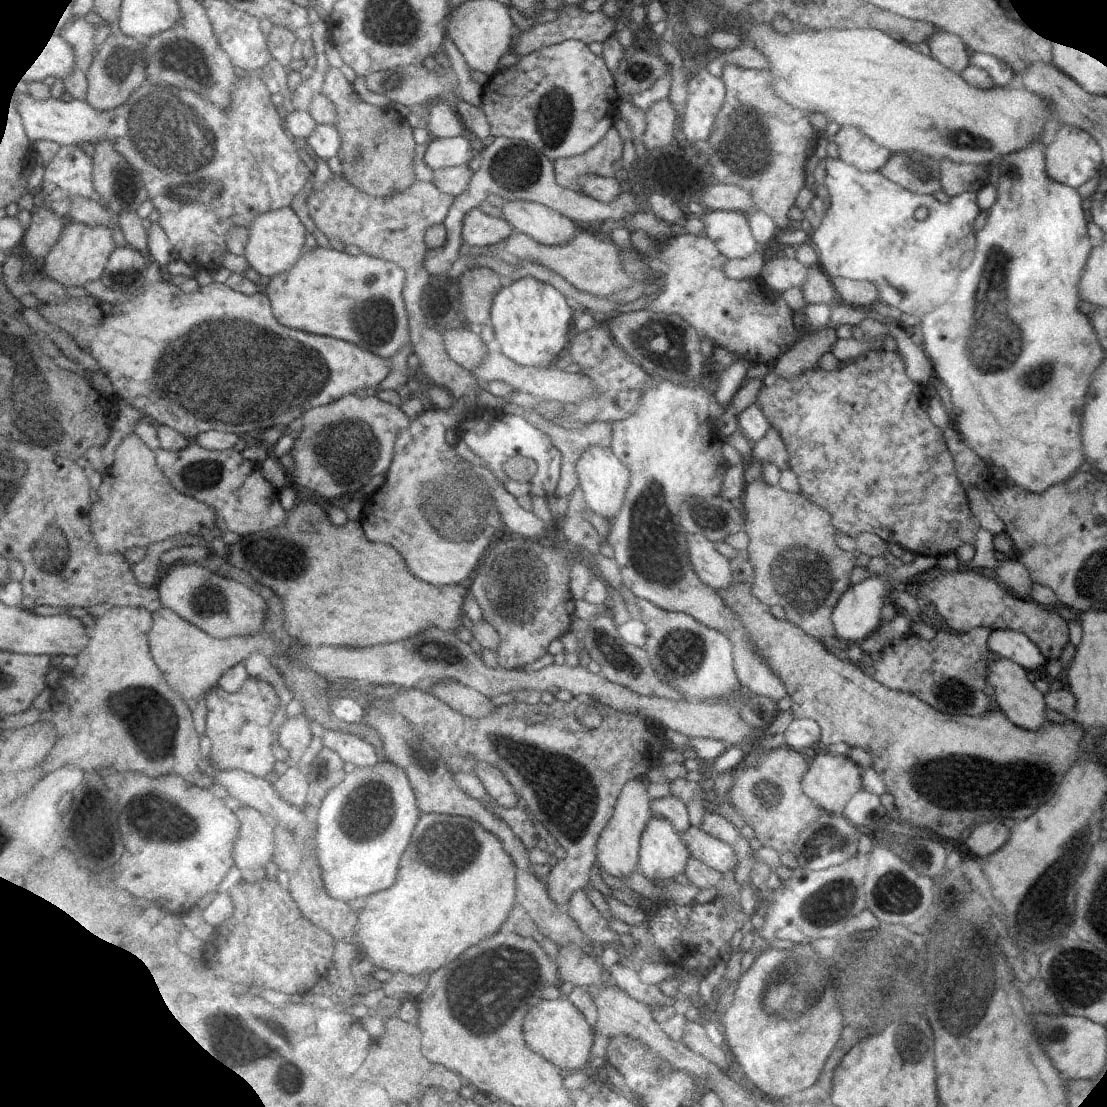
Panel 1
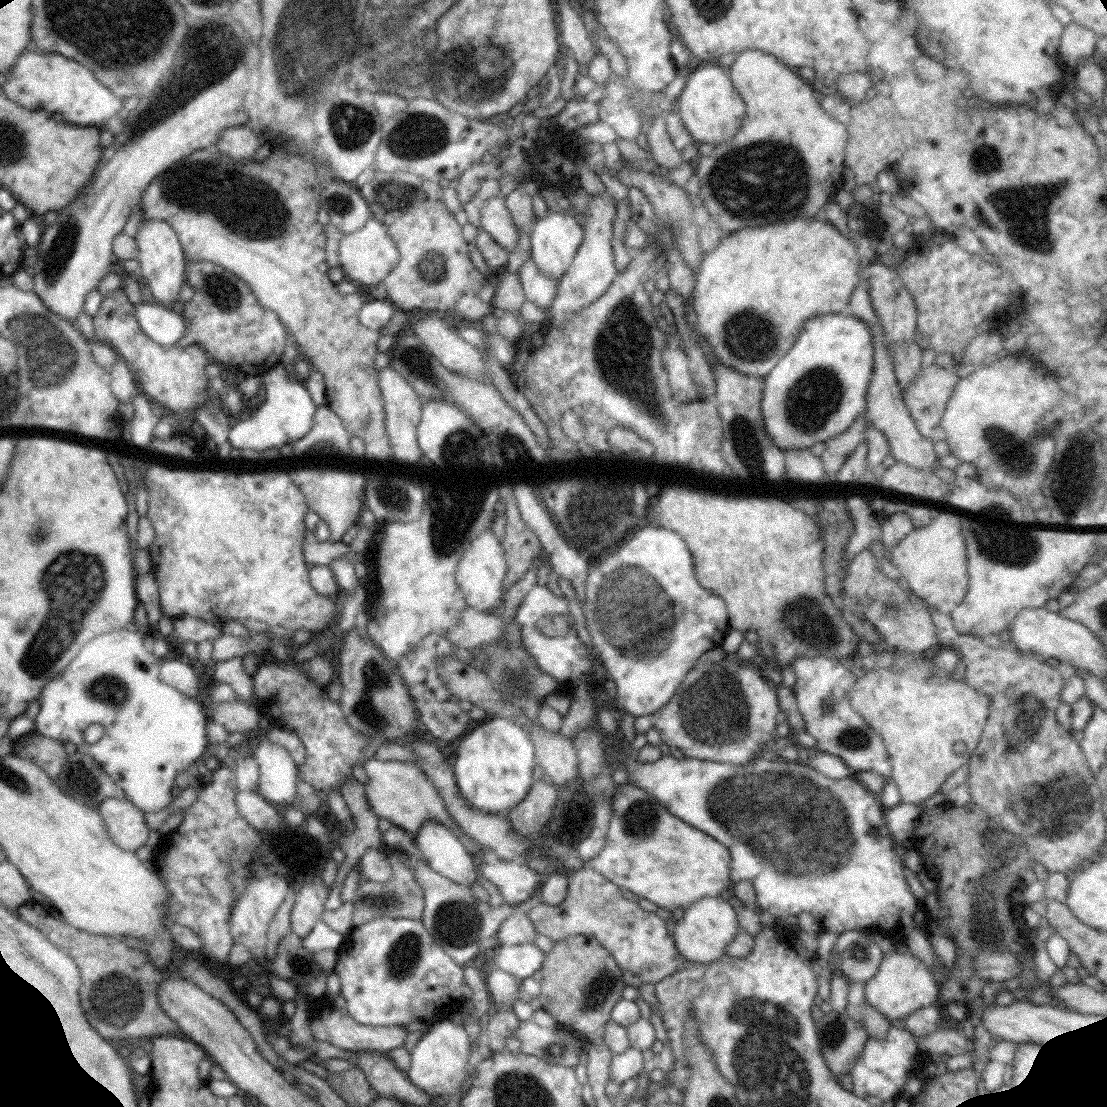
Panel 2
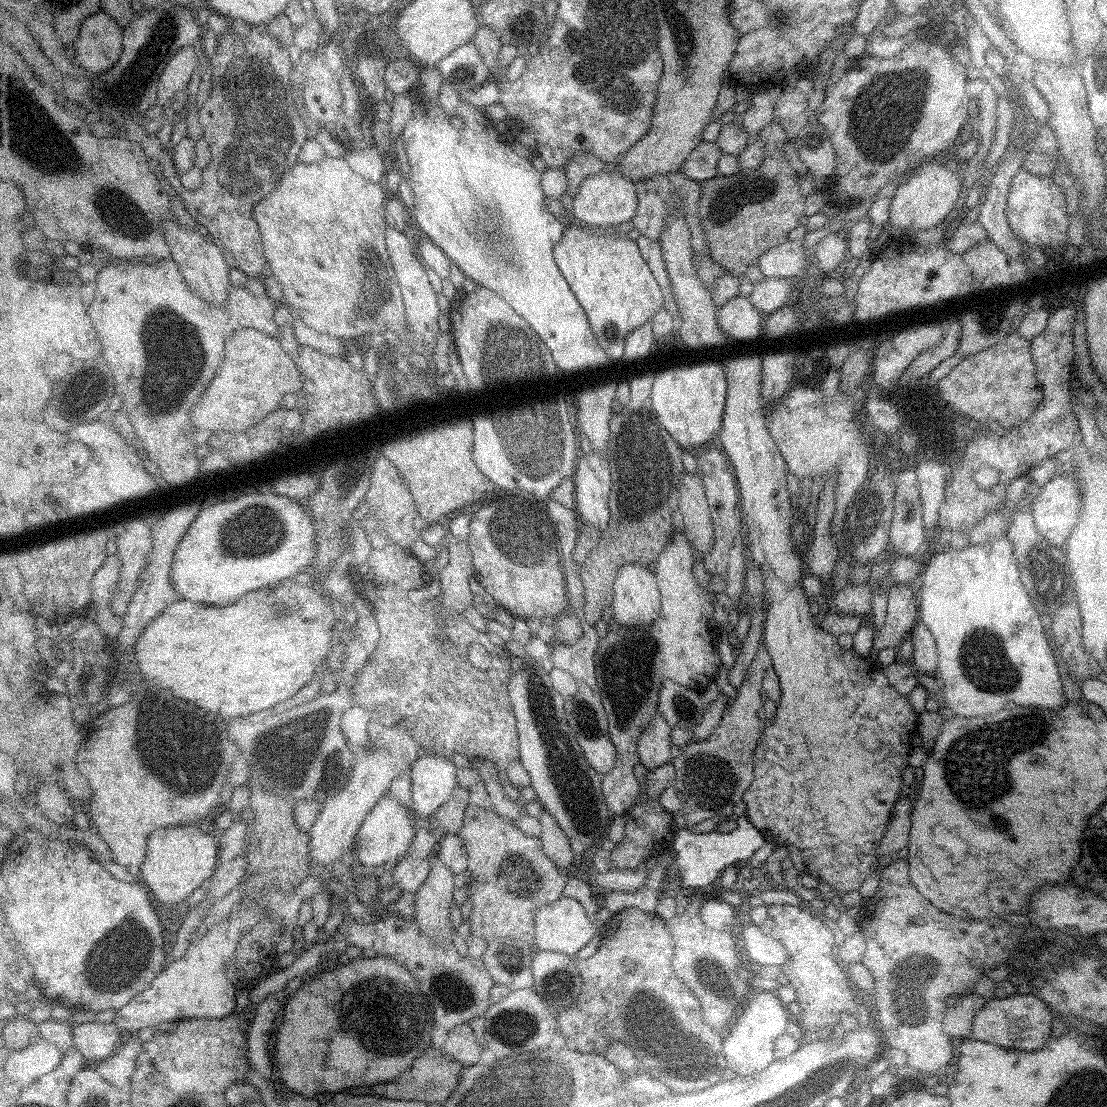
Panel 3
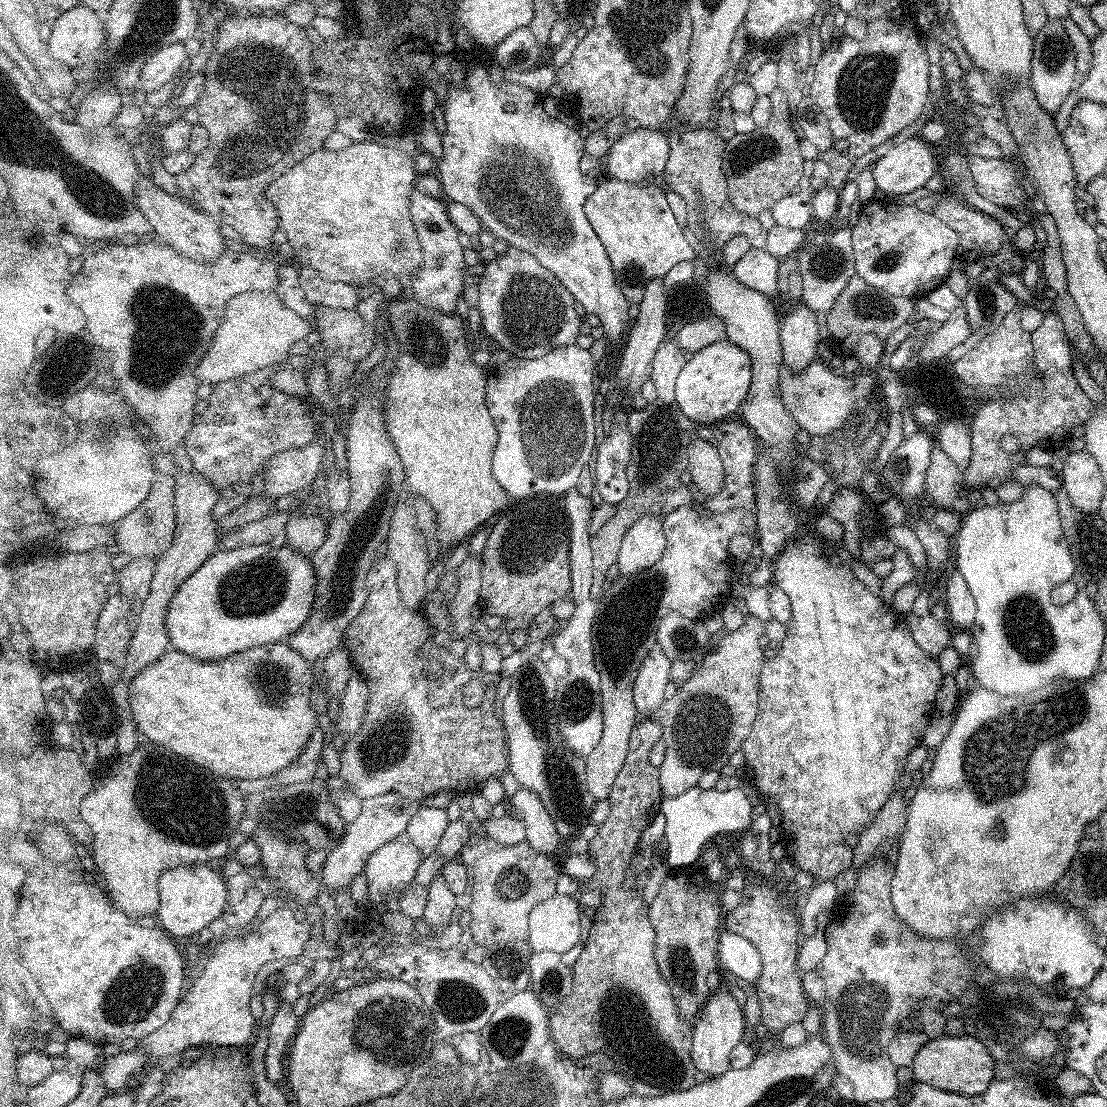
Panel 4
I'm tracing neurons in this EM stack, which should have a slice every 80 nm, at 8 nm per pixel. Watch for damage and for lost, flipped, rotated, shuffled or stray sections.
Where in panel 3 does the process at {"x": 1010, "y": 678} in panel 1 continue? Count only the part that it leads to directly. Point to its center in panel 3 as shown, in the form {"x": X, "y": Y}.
{"x": 750, "y": 1047}

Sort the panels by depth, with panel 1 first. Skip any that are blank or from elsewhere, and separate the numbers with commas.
1, 2, 4, 3

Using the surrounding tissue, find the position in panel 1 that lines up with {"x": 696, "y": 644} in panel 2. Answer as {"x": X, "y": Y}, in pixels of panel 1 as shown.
{"x": 383, "y": 499}

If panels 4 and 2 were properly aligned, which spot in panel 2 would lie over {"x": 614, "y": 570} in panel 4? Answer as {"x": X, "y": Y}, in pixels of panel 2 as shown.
{"x": 494, "y": 521}

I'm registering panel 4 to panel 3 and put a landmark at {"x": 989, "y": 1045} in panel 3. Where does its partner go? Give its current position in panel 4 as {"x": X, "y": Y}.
{"x": 932, "y": 1086}

